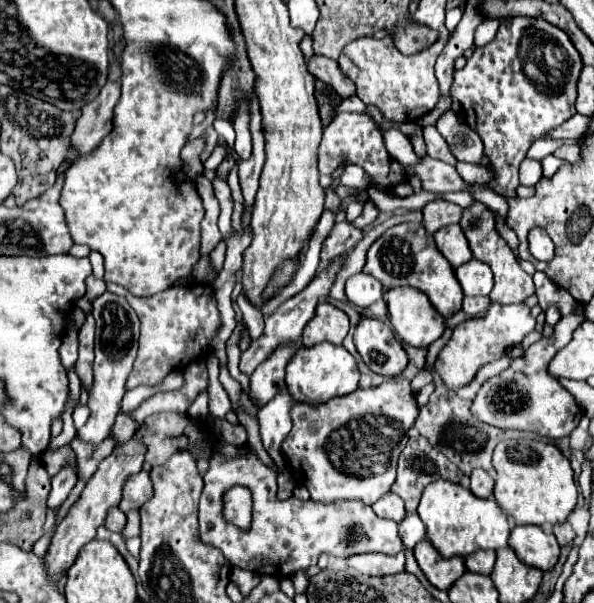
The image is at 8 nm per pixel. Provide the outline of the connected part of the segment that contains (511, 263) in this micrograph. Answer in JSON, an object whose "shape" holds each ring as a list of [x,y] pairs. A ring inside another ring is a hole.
{"shape":[[[473,203],[469,209],[465,209],[463,213],[463,219],[459,223],[463,227],[463,233],[469,241],[469,247],[473,251],[473,257],[479,259],[479,261],[485,261],[493,275],[495,275],[495,287],[491,291],[491,301],[497,301],[497,303],[519,303],[525,301],[528,297],[535,293],[535,285],[531,275],[527,275],[517,259],[515,259],[515,253],[511,251],[511,247],[505,243],[505,239],[497,233],[495,229],[495,219],[493,219],[493,211],[487,209],[483,203]]]}

